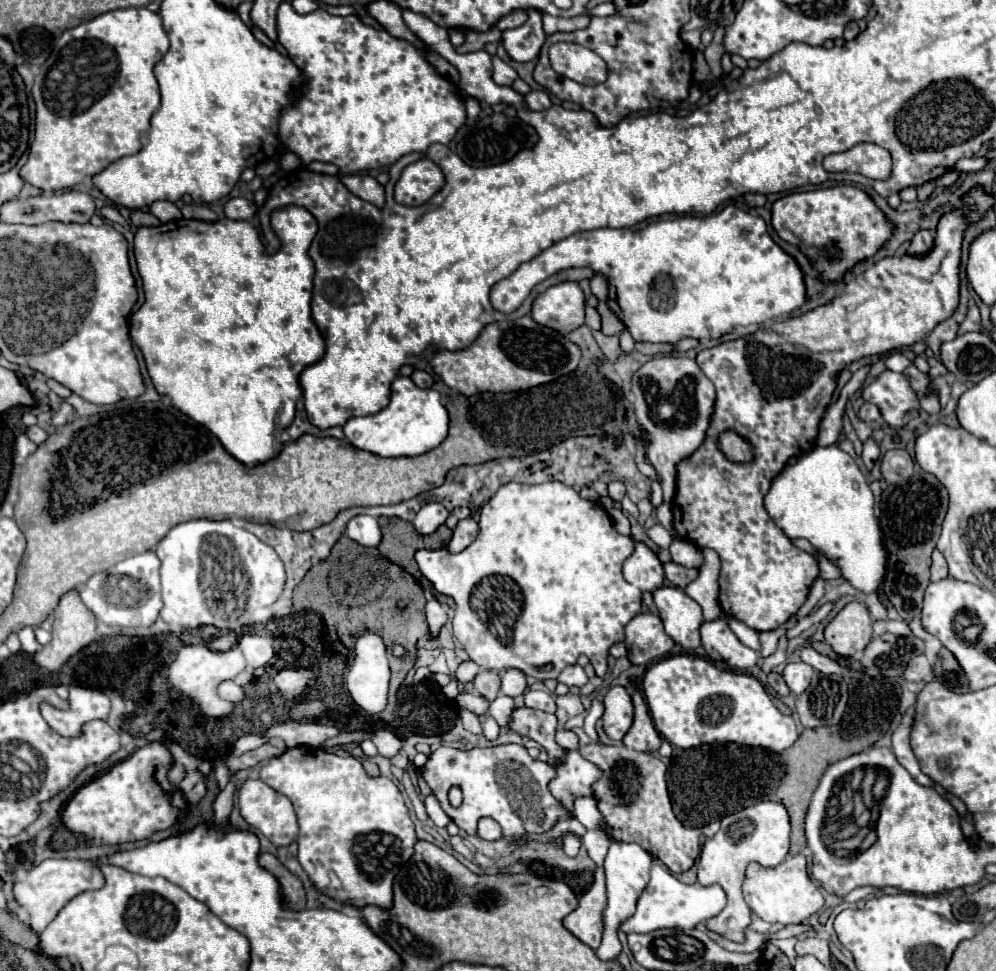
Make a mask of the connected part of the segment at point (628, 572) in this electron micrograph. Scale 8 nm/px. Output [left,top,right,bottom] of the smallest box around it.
[623,542,665,592]

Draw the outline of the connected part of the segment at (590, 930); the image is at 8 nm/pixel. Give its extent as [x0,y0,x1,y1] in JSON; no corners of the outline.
[565,868,607,950]

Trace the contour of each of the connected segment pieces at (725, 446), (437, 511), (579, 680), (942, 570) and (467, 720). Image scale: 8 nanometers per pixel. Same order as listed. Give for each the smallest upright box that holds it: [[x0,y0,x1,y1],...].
[[719,432,751,462],[413,502,449,534],[557,664,587,686],[931,550,949,582],[461,708,483,734]]

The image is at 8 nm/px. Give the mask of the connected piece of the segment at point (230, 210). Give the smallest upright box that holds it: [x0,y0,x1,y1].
[225,198,253,220]

